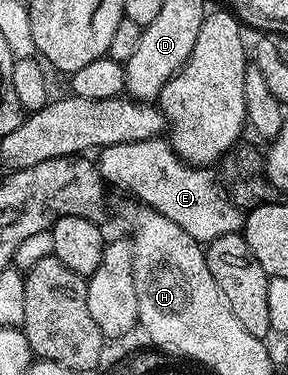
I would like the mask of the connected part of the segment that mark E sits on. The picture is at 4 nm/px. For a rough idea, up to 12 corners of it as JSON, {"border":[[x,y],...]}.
{"border":[[166,137],[102,147],[108,187],[200,244],[243,229],[210,169]]}

